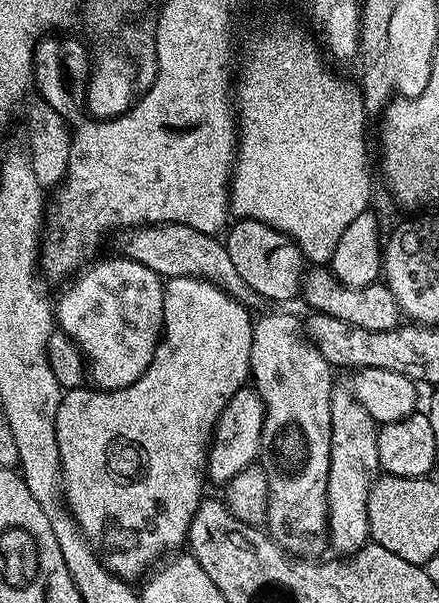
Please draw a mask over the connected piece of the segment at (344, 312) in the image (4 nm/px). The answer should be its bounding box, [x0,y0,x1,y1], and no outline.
[301,265,400,331]

